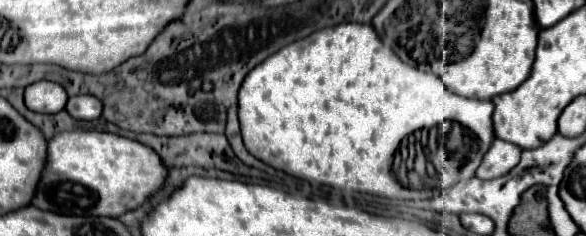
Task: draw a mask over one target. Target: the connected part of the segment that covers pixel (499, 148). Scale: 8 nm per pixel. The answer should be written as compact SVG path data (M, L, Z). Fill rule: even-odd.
M493 140L475 176L483 180L499 178L499 176L505 176L509 170L513 170L517 162L519 162L519 148L515 148L515 144L503 144L501 140Z

